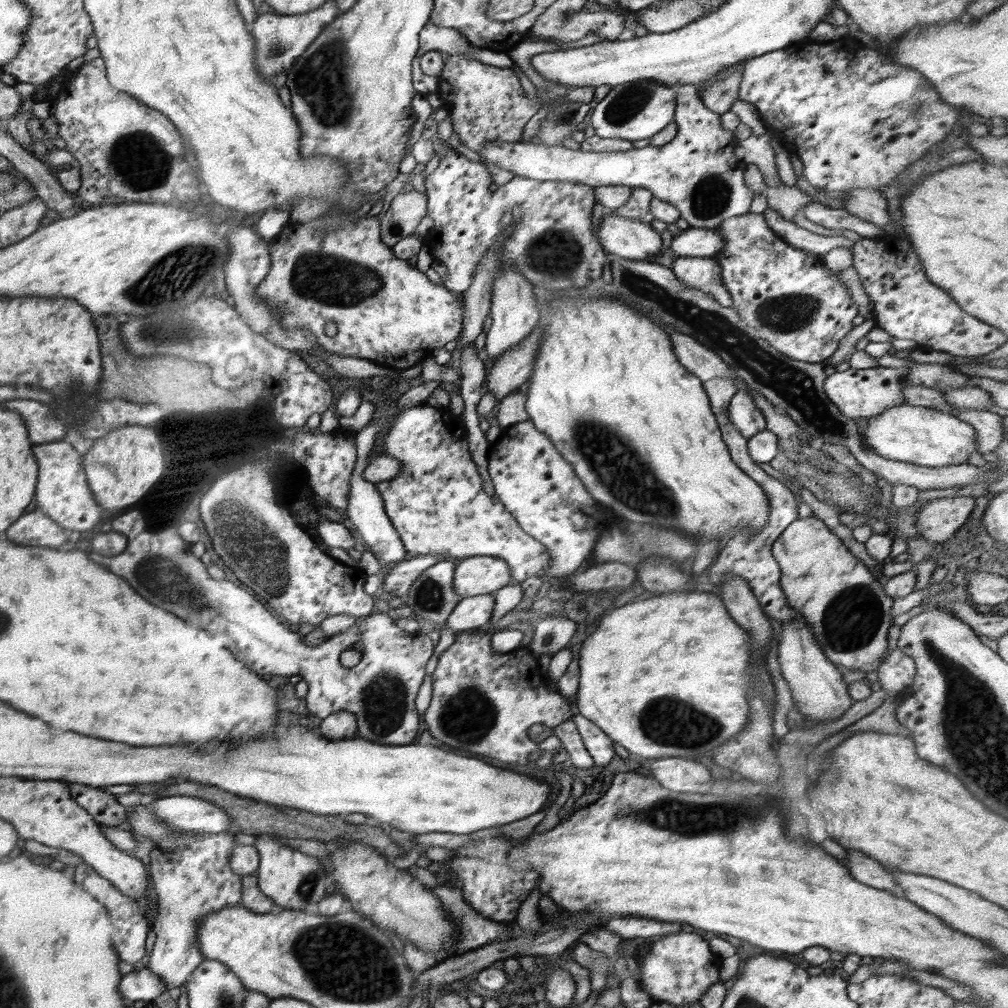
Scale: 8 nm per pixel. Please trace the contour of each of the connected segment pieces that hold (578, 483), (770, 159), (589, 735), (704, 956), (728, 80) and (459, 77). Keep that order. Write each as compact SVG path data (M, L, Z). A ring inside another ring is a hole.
M530 420L518 422L516 425L502 429L498 439L488 445L487 455L488 472L494 483L497 500L516 518L518 526L526 534L530 534L532 538L542 543L552 558L550 572L542 578L545 583L548 578L570 575L582 566L585 561L591 558L590 552L600 540L600 536L608 528L618 524L620 518L596 502L588 493L580 477L574 473L572 463L562 458L560 452L554 448L550 437L544 432L539 432Z
M750 135L745 140L739 141L735 148L736 159L745 166L757 164L758 171L762 173L763 180L770 187L779 187L783 182L777 172L774 150L770 145L772 135Z
M580 713L573 715L572 720L576 723L586 750L593 758L593 764L608 764L615 755L613 740L599 726L586 720Z
M678 932L658 940L652 946L652 954L640 962L642 978L638 980L638 986L648 992L654 1002L664 1001L676 1007L698 1003L700 996L719 982L721 962L722 958L713 952L708 940L694 932Z
M740 63L730 65L700 84L704 89L699 97L708 110L722 115L732 108L734 100L739 100L740 68Z
M460 54L445 56L444 69L438 75L438 88L434 95L437 96L438 92L443 104L449 108L453 130L460 141L476 151L486 141L522 140L526 122L543 106L539 92L538 97L529 98L512 67L498 68Z

